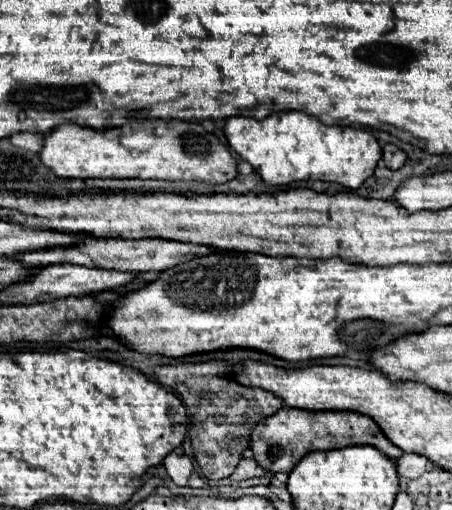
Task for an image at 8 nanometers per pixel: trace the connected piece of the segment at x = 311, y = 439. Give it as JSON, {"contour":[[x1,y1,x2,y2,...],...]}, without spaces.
{"contour":[[281,408,273,416,267,416,263,422,259,422,251,434,249,448,253,452,255,462,269,470,269,472,289,472,307,452,315,450,337,450,345,446,355,444,369,444,385,452,387,456,393,456,397,460,403,452,391,444,385,434,379,430,379,426,357,412,309,412,309,410,297,410,297,408]]}

